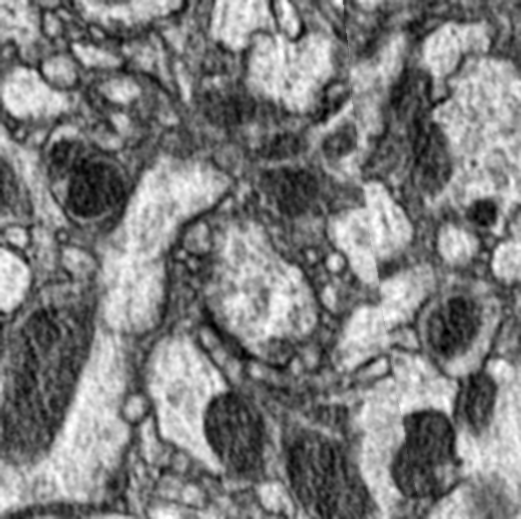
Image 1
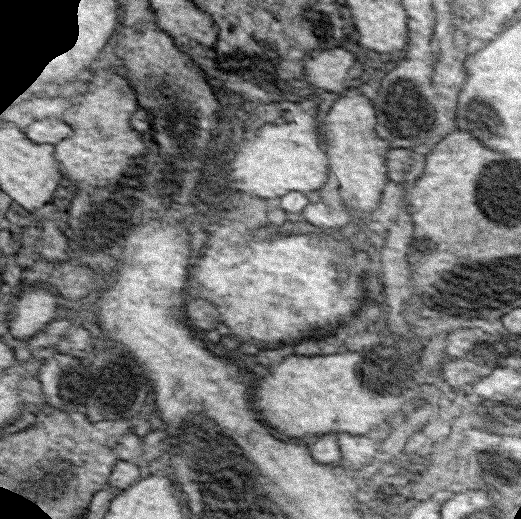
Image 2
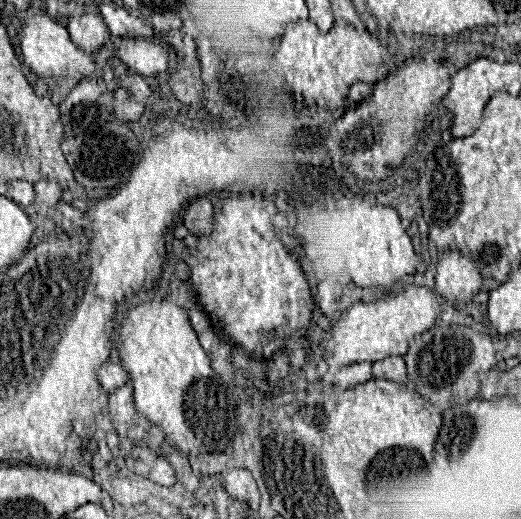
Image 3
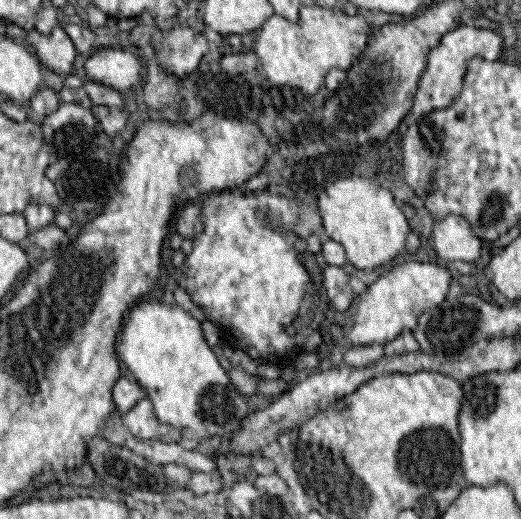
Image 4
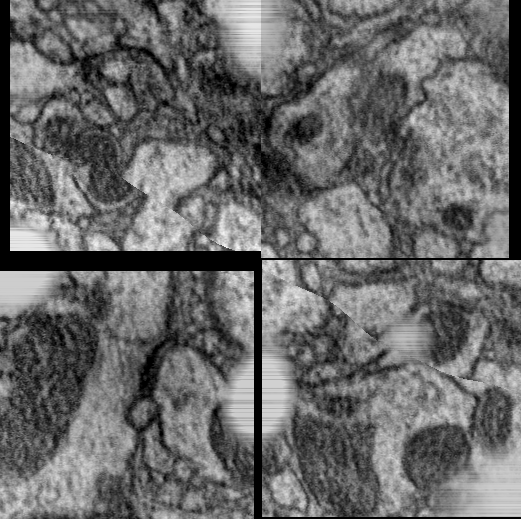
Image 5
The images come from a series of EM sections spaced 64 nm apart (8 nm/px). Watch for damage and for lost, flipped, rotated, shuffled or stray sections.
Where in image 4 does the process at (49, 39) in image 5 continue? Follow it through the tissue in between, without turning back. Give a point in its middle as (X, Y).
(57, 49)

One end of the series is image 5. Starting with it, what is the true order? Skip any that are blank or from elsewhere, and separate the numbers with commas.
5, 1, 3, 2, 4

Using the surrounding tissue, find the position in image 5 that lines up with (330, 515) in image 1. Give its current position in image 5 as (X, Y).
(342, 507)

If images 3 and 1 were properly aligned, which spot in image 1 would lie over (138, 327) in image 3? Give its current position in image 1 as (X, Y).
(150, 354)

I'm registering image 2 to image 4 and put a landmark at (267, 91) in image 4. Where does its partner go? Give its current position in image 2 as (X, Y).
(120, 187)

